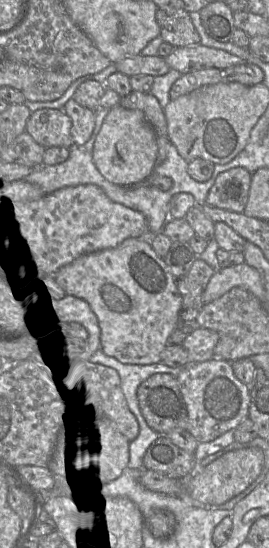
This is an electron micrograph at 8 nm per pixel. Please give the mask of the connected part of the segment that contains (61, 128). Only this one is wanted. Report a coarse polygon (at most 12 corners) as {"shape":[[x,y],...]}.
{"shape":[[63,109],[31,113],[26,132],[44,148],[73,145]]}

